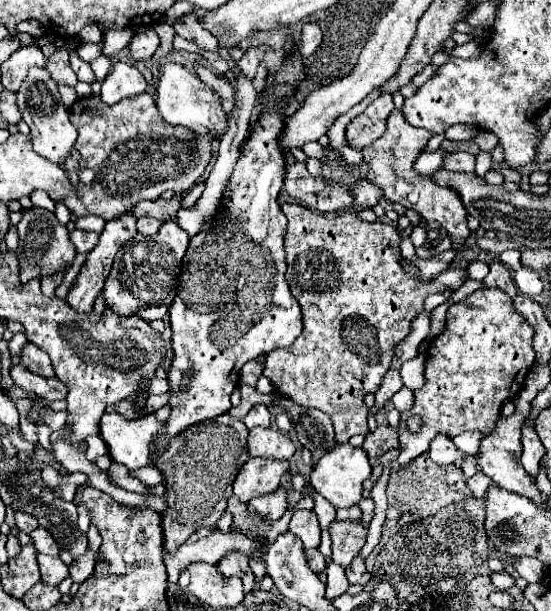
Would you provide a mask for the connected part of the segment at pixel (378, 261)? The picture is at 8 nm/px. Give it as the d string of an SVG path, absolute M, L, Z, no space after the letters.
M284 203L282 211L288 217L284 235L288 263L286 281L300 303L304 331L290 347L266 353L264 375L282 397L288 397L302 407L324 411L332 419L336 441L346 443L352 435L368 433L368 407L364 405L364 395L374 393L380 387L380 381L392 363L394 347L410 333L412 319L416 319L422 311L424 299L430 293L458 289L464 283L464 269L448 269L440 275L440 279L422 283L400 265L400 235L394 225L362 221L356 209L324 215L304 205Z

